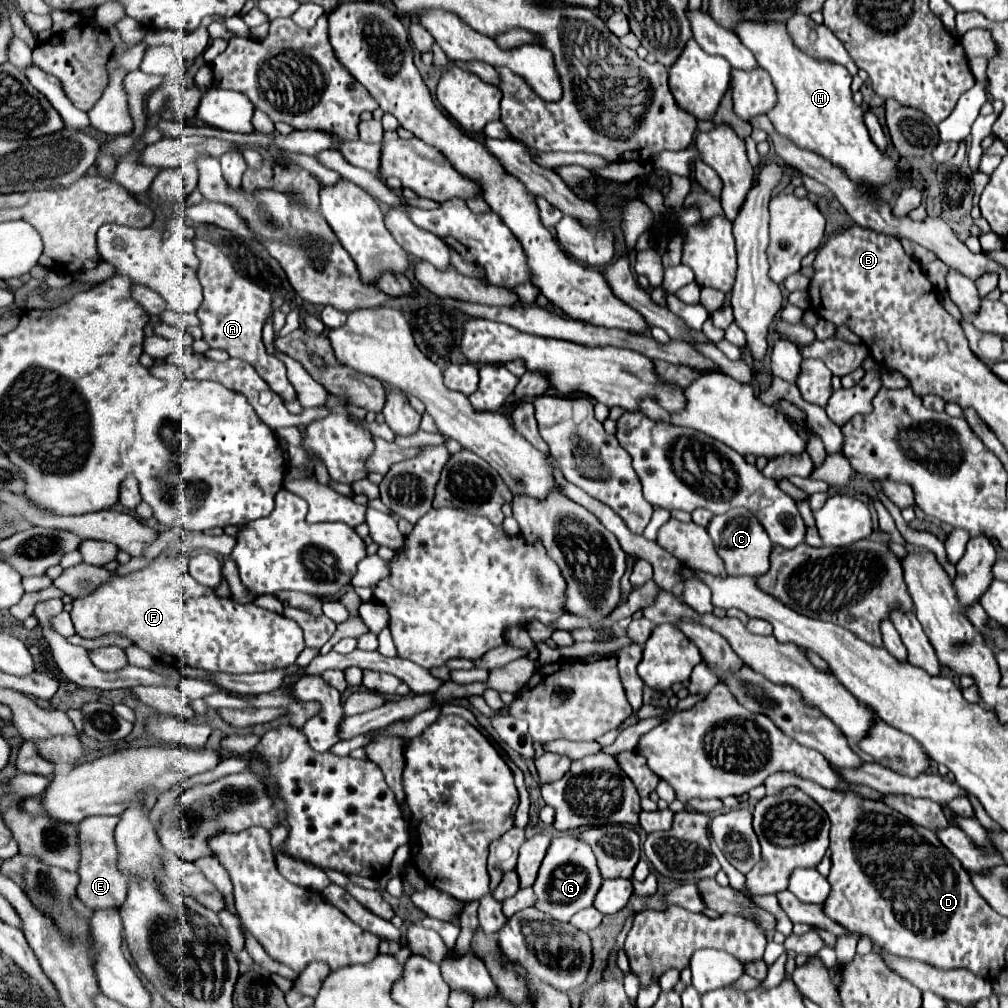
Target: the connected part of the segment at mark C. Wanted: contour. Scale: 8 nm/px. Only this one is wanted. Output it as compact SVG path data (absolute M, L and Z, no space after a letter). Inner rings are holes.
M732 508L732 512L726 512L722 516L714 516L708 524L708 534L714 542L714 548L718 556L726 564L728 576L762 576L770 568L770 552L772 542L768 540L768 534L758 524L758 520L746 510L746 508Z

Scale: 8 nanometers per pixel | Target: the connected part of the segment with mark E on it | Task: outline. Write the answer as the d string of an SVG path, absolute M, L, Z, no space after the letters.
M90 816L80 822L80 884L78 884L78 898L90 910L104 910L104 908L120 908L126 900L128 892L128 878L118 870L118 848L114 842L114 828L118 824L118 816Z

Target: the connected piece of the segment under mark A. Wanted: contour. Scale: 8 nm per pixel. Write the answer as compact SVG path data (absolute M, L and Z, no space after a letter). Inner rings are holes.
M196 240L196 256L200 260L198 266L198 280L204 288L204 302L196 310L196 316L202 320L200 328L204 334L204 340L210 344L210 348L220 348L230 354L230 358L242 358L248 364L256 368L262 380L268 382L268 386L280 394L284 402L296 400L294 386L286 378L286 366L282 360L270 356L262 344L262 326L272 312L272 296L258 284L250 282L242 274L238 274L232 266L232 262L210 242Z

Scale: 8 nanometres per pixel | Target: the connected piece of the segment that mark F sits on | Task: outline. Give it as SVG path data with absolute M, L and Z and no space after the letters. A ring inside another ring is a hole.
M158 556L142 570L110 578L102 588L96 588L88 596L72 602L72 622L76 634L82 638L118 634L132 640L134 646L146 650L154 660L160 660L168 666L176 664L176 658L180 658L186 662L186 666L224 674L254 674L268 672L262 668L288 668L304 650L302 628L294 620L264 610L256 604L236 604L232 598L220 598L212 588L196 582L190 576L188 556Z

